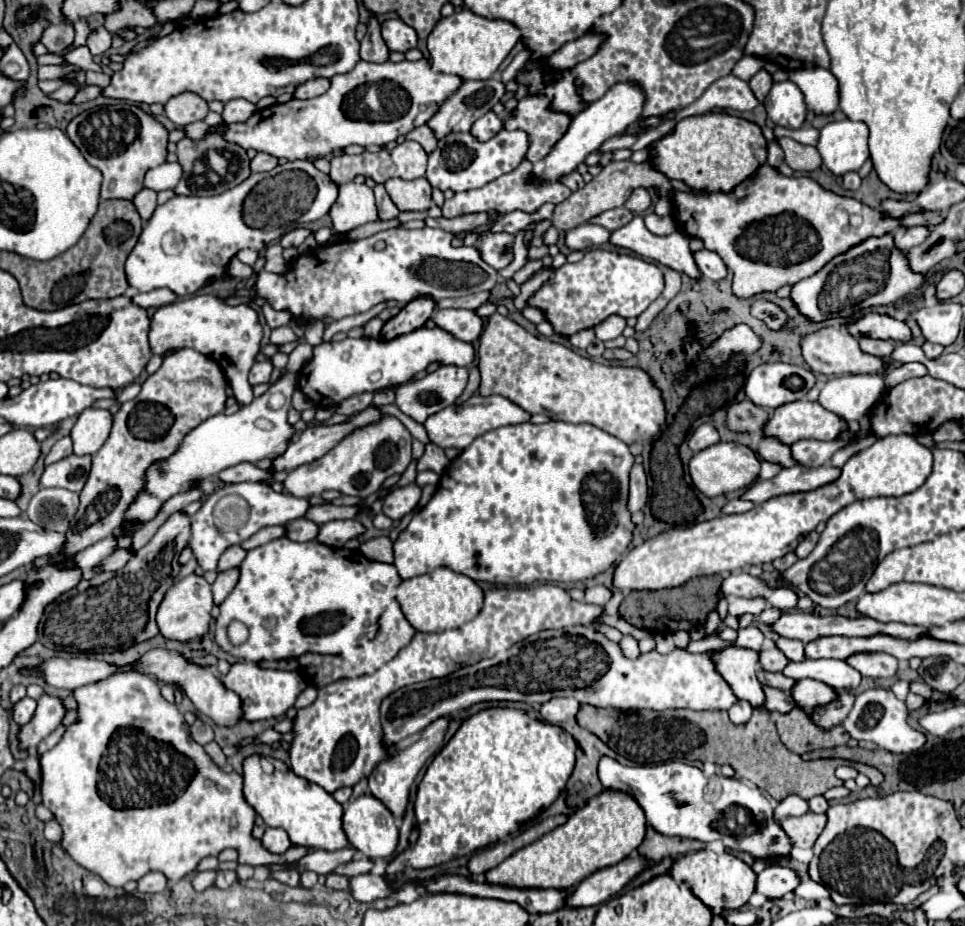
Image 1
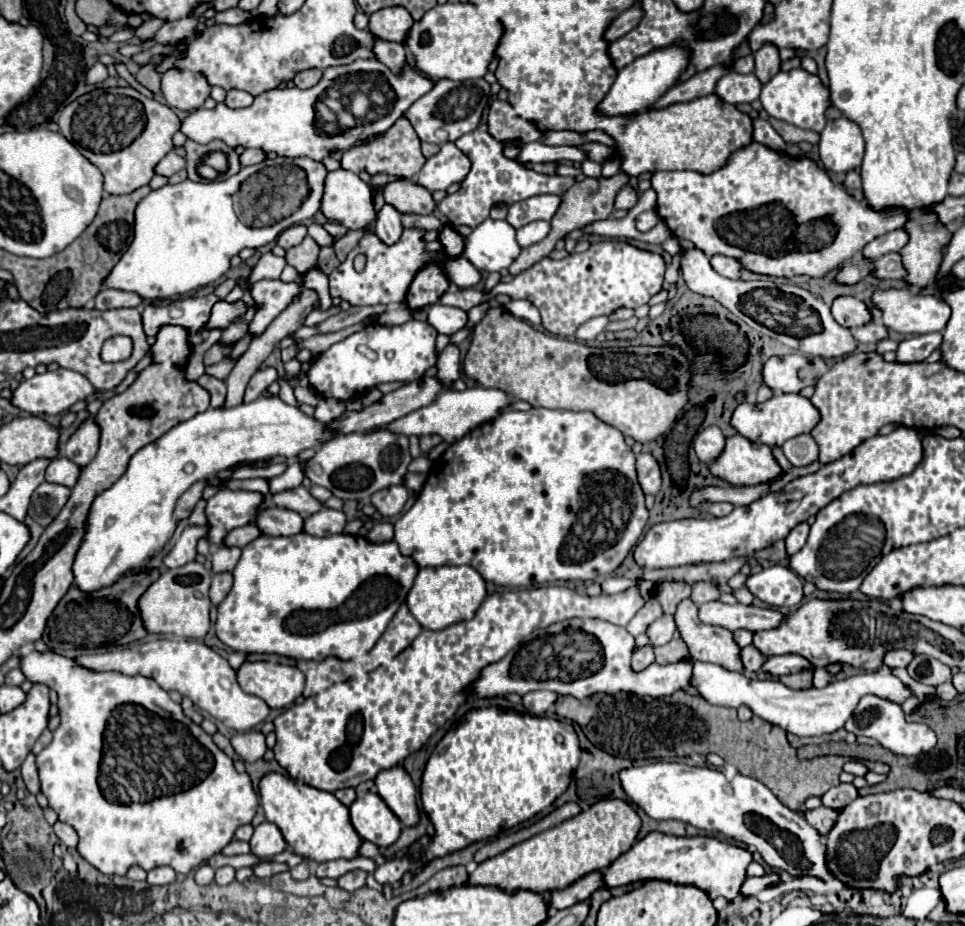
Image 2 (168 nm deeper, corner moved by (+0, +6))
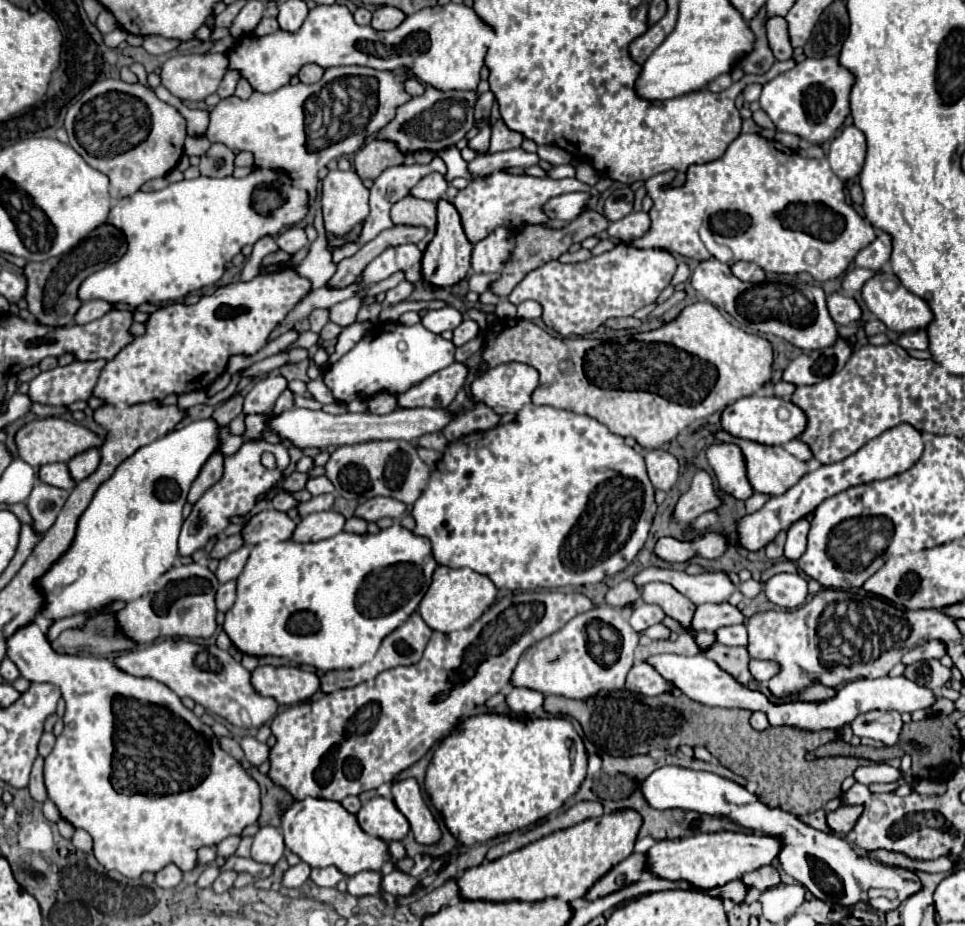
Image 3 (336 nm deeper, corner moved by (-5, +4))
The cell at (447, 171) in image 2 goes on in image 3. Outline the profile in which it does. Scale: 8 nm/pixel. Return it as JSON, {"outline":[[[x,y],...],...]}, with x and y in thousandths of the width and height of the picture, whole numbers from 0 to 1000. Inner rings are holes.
{"outline":[[[445,188],[440,190],[430,203],[426,203],[426,212],[428,214],[436,214],[436,216],[447,216],[453,218],[463,205],[463,197],[459,192],[459,188]]]}

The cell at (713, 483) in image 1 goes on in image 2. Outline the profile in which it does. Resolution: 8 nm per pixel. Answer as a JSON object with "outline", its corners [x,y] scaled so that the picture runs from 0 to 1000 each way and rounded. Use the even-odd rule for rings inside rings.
{"outline":[[[769,469],[752,473],[752,484],[734,501],[738,514],[748,516],[759,525],[777,525],[798,521],[810,512],[794,479],[779,477]]]}

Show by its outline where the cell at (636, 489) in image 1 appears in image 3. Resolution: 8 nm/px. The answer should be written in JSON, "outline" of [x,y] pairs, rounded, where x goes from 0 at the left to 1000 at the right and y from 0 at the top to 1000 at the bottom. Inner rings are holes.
{"outline":[[[673,486],[668,490],[668,501],[675,523],[681,529],[693,529],[704,516],[704,499],[689,486]]]}

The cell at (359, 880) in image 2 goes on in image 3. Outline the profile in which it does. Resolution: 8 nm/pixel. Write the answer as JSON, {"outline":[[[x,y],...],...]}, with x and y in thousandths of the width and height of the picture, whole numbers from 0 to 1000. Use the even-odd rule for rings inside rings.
{"outline":[[[374,942],[360,948],[360,961],[366,968],[387,968],[395,963],[395,942]]]}

